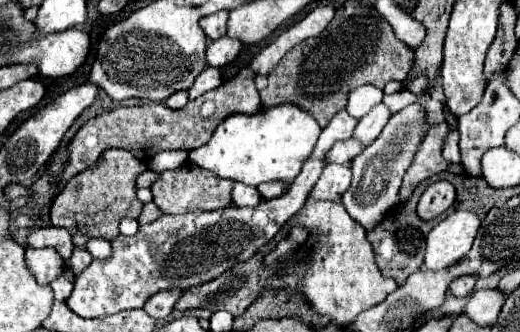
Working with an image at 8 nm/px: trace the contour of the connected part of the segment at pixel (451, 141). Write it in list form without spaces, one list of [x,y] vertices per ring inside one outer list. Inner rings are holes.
[[[449,127],[449,133],[447,133],[445,143],[443,143],[443,157],[449,163],[459,163],[461,161],[461,157],[459,157],[459,135],[457,135],[455,127]]]

